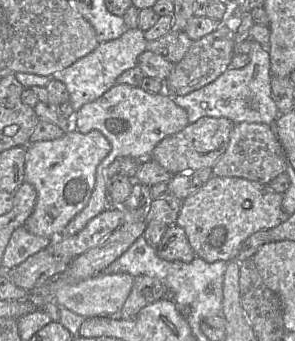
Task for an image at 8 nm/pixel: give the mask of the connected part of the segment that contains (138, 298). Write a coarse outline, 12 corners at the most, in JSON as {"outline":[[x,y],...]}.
{"outline":[[135,277],[118,315],[133,318],[142,308],[166,297],[156,278]]}

